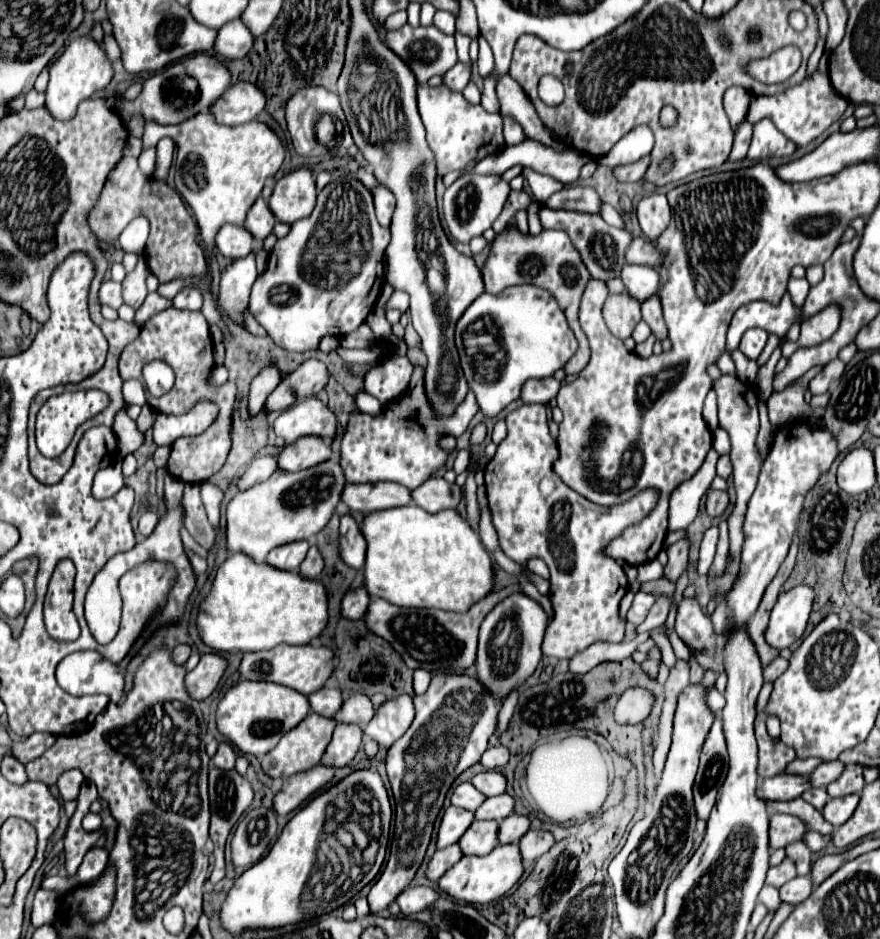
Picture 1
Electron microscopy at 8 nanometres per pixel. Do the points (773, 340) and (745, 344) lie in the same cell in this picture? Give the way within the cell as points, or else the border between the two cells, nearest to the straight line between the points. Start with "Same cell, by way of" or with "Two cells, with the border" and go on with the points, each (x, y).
Two cells, with the border (756, 360), (758, 360), (758, 357), (762, 353), (767, 343), (769, 334)

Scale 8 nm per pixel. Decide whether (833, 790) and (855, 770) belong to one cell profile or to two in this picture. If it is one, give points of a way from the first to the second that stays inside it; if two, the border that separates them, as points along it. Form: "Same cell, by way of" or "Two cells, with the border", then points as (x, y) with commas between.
Same cell, by way of (843, 782)

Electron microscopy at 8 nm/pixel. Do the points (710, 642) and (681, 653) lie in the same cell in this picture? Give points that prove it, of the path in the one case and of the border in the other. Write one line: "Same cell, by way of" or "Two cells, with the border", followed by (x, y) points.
Two cells, with the border (676, 607), (676, 633), (678, 633), (678, 635), (684, 640), (684, 643), (686, 643), (686, 645), (689, 647)

